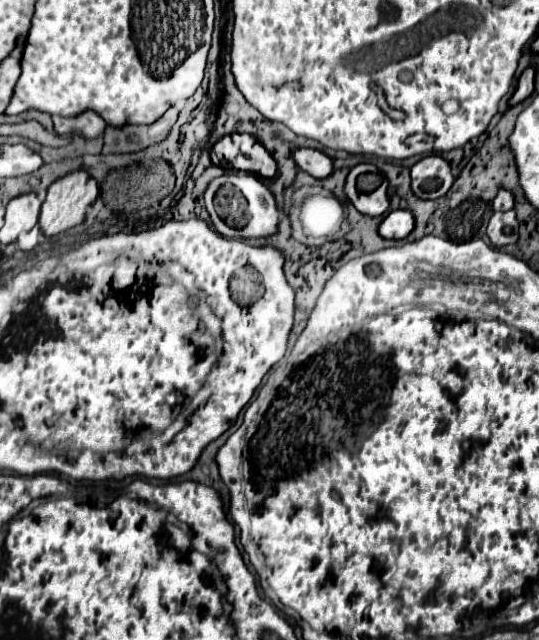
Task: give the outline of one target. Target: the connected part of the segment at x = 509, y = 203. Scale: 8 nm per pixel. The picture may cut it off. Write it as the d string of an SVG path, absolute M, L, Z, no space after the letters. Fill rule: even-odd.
M502 189L502 191L496 195L496 199L494 199L494 203L492 203L492 209L494 209L494 211L510 211L512 207L514 207L514 197L512 197L512 193L506 191L506 189Z

